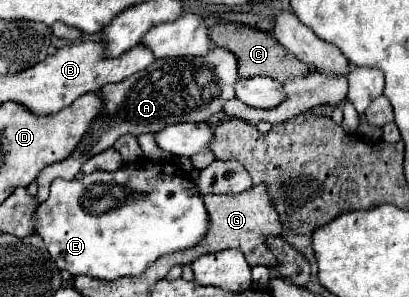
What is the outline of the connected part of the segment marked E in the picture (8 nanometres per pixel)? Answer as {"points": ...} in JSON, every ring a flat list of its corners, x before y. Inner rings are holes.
{"points":[[136,160,136,162,130,162,130,164,124,164,118,172,102,172,102,170,96,170,92,174,86,174,82,176,80,180,54,180,52,186,50,186,50,196,46,202,42,202,36,210,36,232,42,236,52,260,56,262,56,266,60,270,68,270,72,276,78,276,78,274,88,274,88,276,94,276,94,278,100,278,100,280,116,280,116,278,124,278,124,276,140,276,144,274,144,270,156,262,158,258,166,256,166,254,172,254,172,252,178,252,178,250,188,250,188,248,194,248,196,244,200,244,204,240,204,236,208,234,208,226,210,226,210,216,204,208,204,202,202,202,202,196,198,192,194,192,194,180,176,168,176,164,172,162,150,162,146,164,148,160]]}

